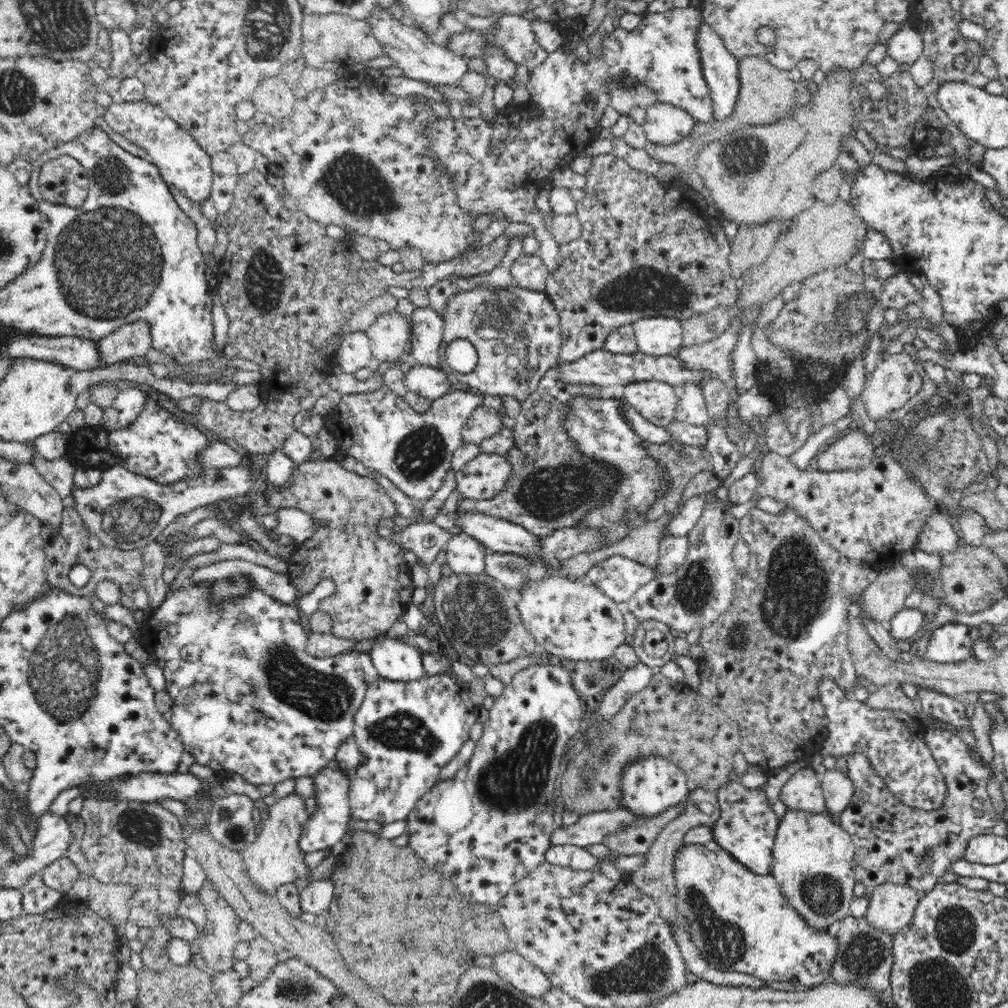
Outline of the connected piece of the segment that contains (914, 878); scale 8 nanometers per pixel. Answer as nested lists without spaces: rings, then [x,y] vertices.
[[[928,727],[924,743],[939,765],[947,788],[942,807],[932,811],[919,810],[896,799],[865,754],[852,752],[844,756],[855,792],[848,807],[835,817],[856,846],[854,897],[868,897],[877,886],[886,883],[906,885],[919,895],[930,892],[952,864],[964,859],[973,837],[993,832],[997,814],[987,794],[991,770],[975,760],[968,745],[948,730]]]

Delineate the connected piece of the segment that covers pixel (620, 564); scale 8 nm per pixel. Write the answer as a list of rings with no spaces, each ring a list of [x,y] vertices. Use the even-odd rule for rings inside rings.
[[[612,555],[586,571],[585,580],[596,585],[615,603],[628,602],[645,584],[656,580],[661,569],[654,569],[620,555]]]

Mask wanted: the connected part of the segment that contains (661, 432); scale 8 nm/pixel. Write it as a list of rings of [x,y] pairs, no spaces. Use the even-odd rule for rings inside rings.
[[[614,397],[618,401],[618,413],[624,417],[624,421],[631,426],[631,430],[639,437],[643,442],[653,444],[669,444],[673,442],[671,436],[667,432],[666,428],[660,428],[648,422],[638,411],[630,407],[624,401],[624,398]]]

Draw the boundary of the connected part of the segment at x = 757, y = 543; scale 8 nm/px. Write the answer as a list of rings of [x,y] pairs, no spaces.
[[[752,507],[749,513],[739,521],[740,536],[749,548],[747,574],[743,578],[738,575],[738,578],[735,580],[733,601],[730,603],[728,610],[718,620],[715,620],[708,626],[708,628],[702,630],[699,636],[700,644],[706,650],[706,658],[704,658],[706,662],[699,664],[699,676],[701,679],[699,693],[722,709],[736,722],[740,731],[740,752],[744,754],[750,765],[756,765],[756,767],[762,770],[761,772],[769,775],[782,767],[784,768],[796,762],[796,760],[807,762],[809,757],[814,753],[820,752],[823,742],[829,736],[829,731],[827,730],[829,720],[820,702],[820,695],[818,695],[818,682],[820,682],[820,678],[824,678],[824,676],[833,678],[843,688],[846,695],[853,697],[852,692],[857,687],[858,676],[852,664],[853,656],[847,646],[849,614],[853,610],[854,602],[862,596],[867,586],[878,580],[880,570],[879,565],[866,564],[865,562],[849,560],[847,557],[840,556],[839,552],[835,548],[832,548],[820,536],[820,533],[816,532],[809,525],[809,522],[805,518],[800,516],[791,507],[781,509],[776,514],[770,514]]]

